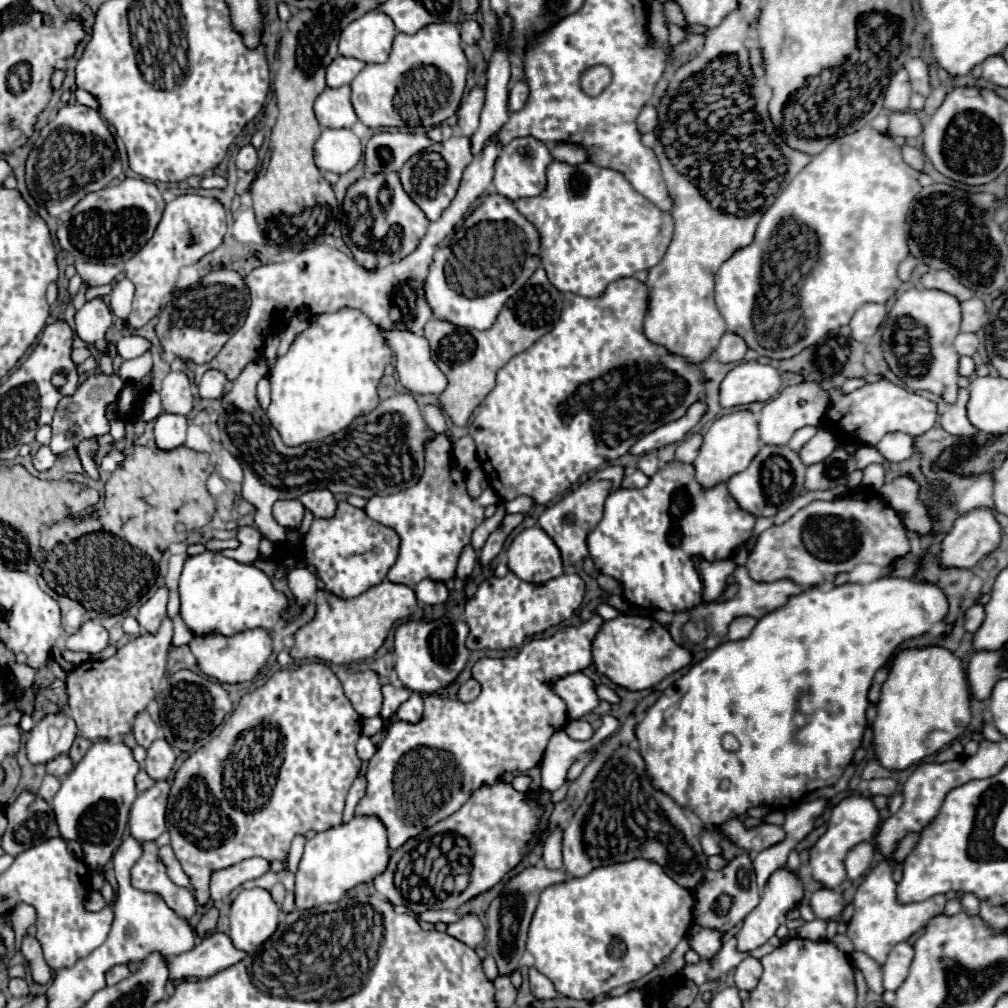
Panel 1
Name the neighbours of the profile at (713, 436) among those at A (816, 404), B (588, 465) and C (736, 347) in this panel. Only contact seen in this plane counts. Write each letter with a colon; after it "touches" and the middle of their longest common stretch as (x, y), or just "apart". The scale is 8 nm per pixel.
A: touches (760, 438)
B: apart
C: apart

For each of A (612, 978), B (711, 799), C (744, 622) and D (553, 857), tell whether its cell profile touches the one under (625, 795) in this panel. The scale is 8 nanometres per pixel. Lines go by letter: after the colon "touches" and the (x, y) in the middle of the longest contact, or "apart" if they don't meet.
A: touches (636, 859)
B: touches (652, 782)
C: apart
D: touches (561, 848)

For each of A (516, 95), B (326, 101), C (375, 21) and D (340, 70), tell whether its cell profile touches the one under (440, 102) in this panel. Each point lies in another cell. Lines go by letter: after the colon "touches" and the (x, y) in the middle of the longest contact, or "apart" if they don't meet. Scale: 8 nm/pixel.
A: apart
B: touches (352, 105)
C: touches (389, 53)
D: touches (358, 74)

